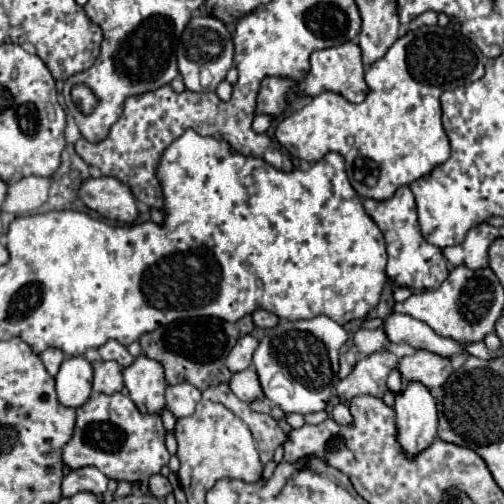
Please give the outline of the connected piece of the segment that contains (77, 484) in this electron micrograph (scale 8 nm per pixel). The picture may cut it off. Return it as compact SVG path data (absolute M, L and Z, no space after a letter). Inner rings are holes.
M78 468L78 470L72 470L64 482L62 482L62 496L64 498L70 498L78 492L92 492L96 496L102 496L106 492L106 486L108 486L108 478L98 472L96 468Z

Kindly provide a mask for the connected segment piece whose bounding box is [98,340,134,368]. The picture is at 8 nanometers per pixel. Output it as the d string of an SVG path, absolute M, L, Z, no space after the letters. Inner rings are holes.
M116 340L106 342L102 348L98 348L98 352L100 352L102 360L116 360L124 368L128 368L134 362L134 356L122 344L118 344Z

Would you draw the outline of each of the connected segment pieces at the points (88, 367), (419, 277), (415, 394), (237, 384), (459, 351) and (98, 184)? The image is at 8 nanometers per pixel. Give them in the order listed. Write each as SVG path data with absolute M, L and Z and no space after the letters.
M82 356L66 358L56 376L56 392L64 406L84 406L92 392L92 364Z
M400 186L396 194L388 200L370 200L370 198L362 200L362 206L384 234L388 250L388 266L386 266L388 278L392 278L398 286L410 290L434 290L442 284L442 280L446 280L448 276L446 258L442 256L442 250L438 246L428 244L424 240L418 226L414 196L408 186Z
M406 384L396 396L396 440L406 458L414 458L436 440L436 400L422 384Z
M252 368L232 374L230 388L232 388L232 392L234 392L242 402L246 402L246 404L250 404L252 400L262 400L262 398L264 398L262 386L260 386L260 382L258 382L258 374L256 374L256 370L252 370Z
M390 314L384 320L384 330L390 342L394 344L410 344L416 350L428 350L448 360L464 354L462 344L438 336L432 328L426 328L426 324L422 324L420 320L414 320L412 316Z
M90 178L80 188L80 200L100 216L132 224L138 218L136 198L118 178Z

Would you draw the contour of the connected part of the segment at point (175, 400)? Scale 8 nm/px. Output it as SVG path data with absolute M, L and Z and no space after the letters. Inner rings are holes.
M178 384L166 388L166 408L174 414L174 418L190 416L200 398L202 398L200 390L194 388L192 384Z

